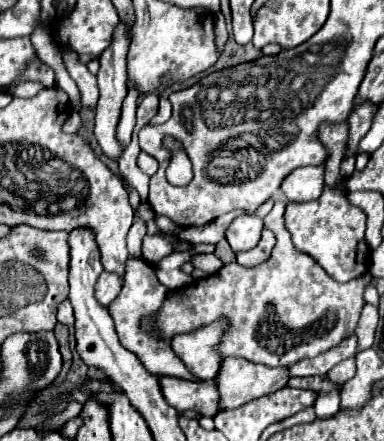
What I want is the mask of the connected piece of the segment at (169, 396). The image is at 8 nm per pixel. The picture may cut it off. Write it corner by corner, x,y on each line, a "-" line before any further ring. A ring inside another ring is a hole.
158,376
158,382
164,400
178,412
198,410
202,416
210,416
210,418
218,412
216,410
218,394
214,382
206,384
206,382
194,382
174,376

